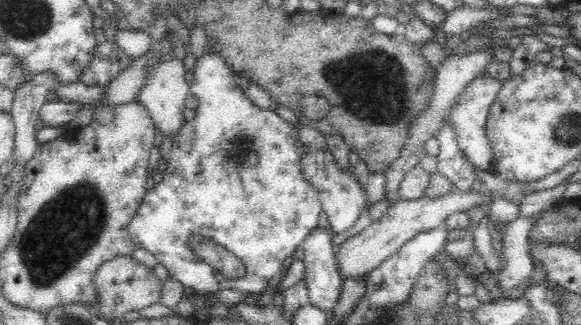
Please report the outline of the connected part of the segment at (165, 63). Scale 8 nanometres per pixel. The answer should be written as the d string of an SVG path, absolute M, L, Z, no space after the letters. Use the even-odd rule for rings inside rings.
M168 56L156 62L156 67L150 71L144 89L139 93L139 101L146 108L152 118L154 127L160 132L163 139L173 139L181 131L183 125L187 123L184 118L186 110L185 101L189 94L189 86L186 83L186 69L183 63L176 59L176 56Z

